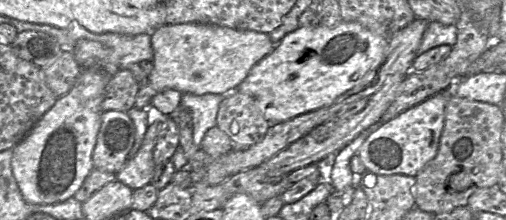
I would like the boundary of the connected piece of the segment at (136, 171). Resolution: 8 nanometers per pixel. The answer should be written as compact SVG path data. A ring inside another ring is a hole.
M150 111L150 113L154 116L152 116L150 119L150 125L145 133L145 136L139 151L133 158L127 160L127 162L122 167L122 169L116 174L117 180L123 183L124 185L128 186L132 190L135 190L135 189L144 187L147 184L150 184L155 171L155 167L156 167L153 161L153 149L155 146L156 137L159 132L160 119L161 117L166 117L166 116L158 116L152 111Z

